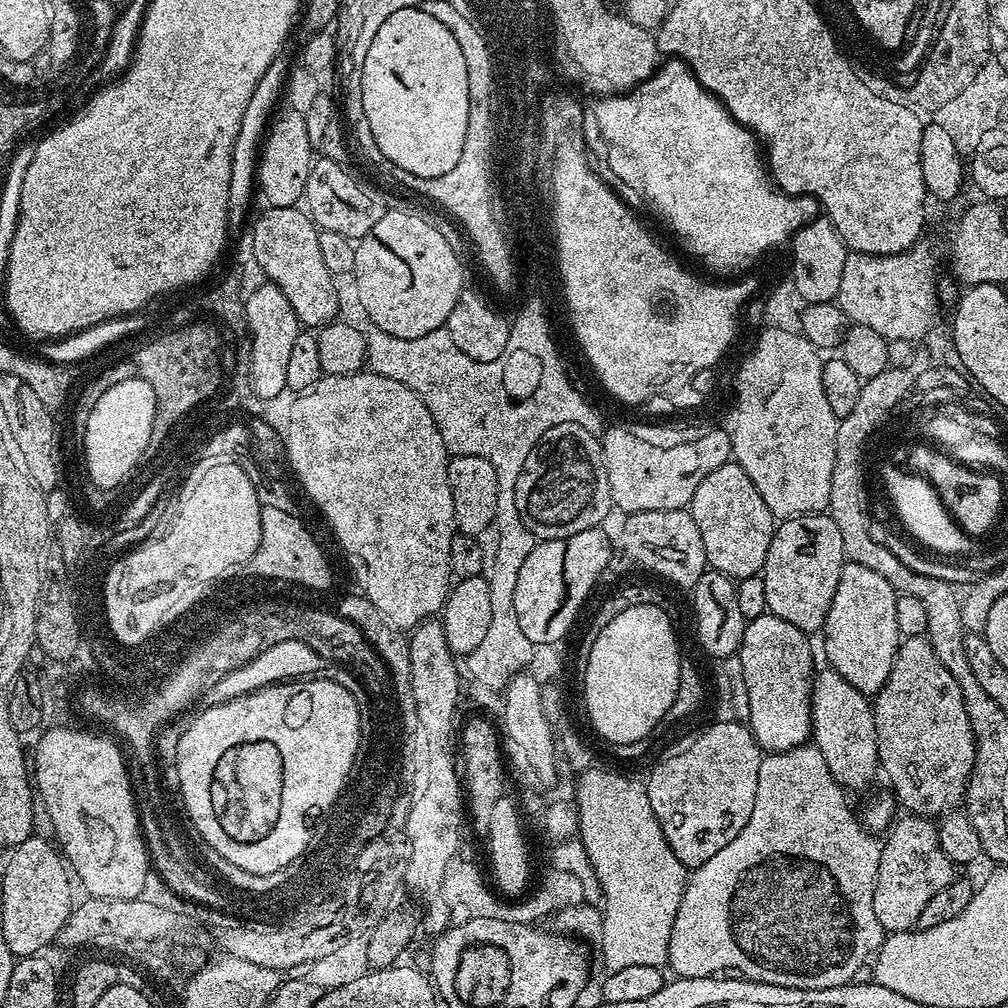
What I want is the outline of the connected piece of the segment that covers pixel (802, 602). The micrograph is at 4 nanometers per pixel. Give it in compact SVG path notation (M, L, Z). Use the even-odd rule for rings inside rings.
M807 514L781 519L775 525L762 575L766 582L766 606L773 616L798 626L805 634L819 633L824 627L838 578L846 557L842 533L827 514Z

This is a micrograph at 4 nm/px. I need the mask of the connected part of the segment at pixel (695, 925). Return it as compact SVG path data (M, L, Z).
M815 746L792 748L789 752L773 752L761 759L758 770L758 794L754 798L754 814L750 814L750 822L742 826L742 834L738 834L738 838L734 838L730 846L722 846L722 850L718 850L718 854L714 854L710 862L691 873L691 882L685 883L684 897L678 906L678 914L668 943L667 967L673 968L676 971L673 973L677 977L715 976L725 970L735 970L741 977L761 980L767 984L788 986L793 983L792 976L809 976L810 979L816 980L814 984L817 989L844 988L847 980L855 977L858 968L866 963L869 957L879 952L886 933L874 914L874 890L882 844L864 827L857 813L855 816L848 809L848 800L844 795L845 789L832 777L826 766L826 758L822 758Z

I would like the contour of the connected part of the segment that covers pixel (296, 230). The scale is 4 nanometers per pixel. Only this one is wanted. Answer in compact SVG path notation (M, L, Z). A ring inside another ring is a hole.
M265 207L265 212L256 220L256 225L250 228L253 238L253 257L254 264L257 264L265 272L267 279L271 283L277 284L286 294L286 302L294 310L294 314L300 319L301 325L312 327L312 330L319 329L321 326L337 319L336 311L340 308L340 296L336 293L337 281L333 274L322 262L321 251L318 248L319 231L307 212L299 207L273 208Z

